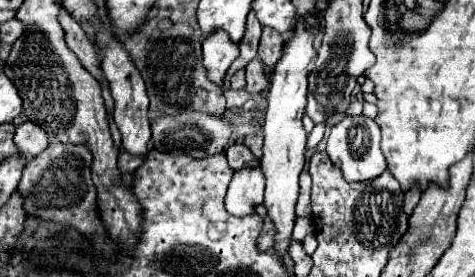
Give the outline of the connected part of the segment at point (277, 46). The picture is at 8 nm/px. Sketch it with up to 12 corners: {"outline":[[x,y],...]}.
{"outline":[[264,28],[260,60],[274,66],[284,48],[284,34]]}

